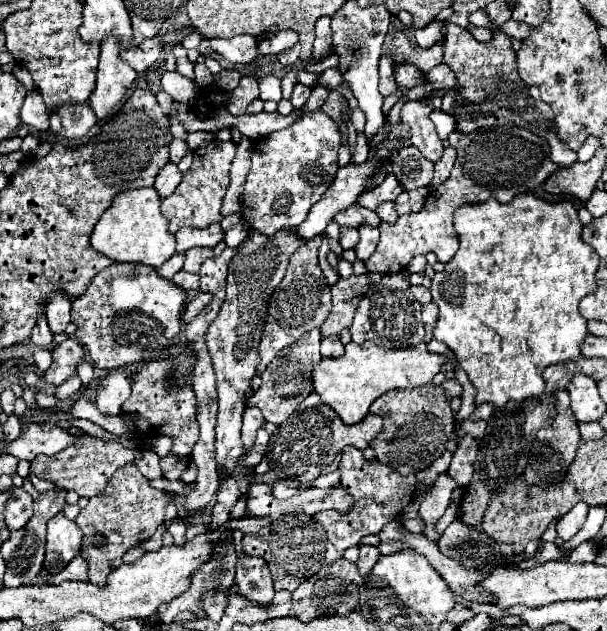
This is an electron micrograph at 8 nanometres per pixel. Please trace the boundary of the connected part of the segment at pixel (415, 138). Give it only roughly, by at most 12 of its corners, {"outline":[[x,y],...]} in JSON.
{"outline":[[428,97],[406,101],[410,143],[436,163],[444,145],[434,131]]}

